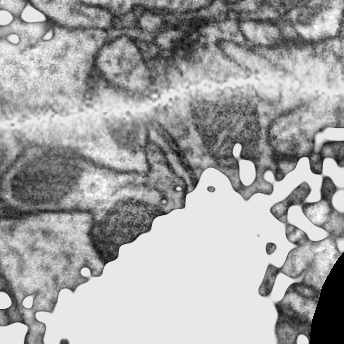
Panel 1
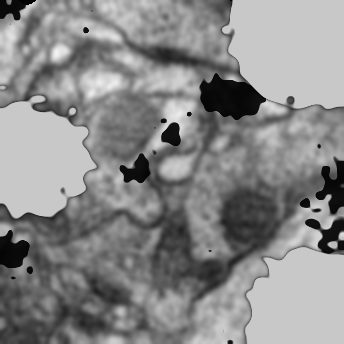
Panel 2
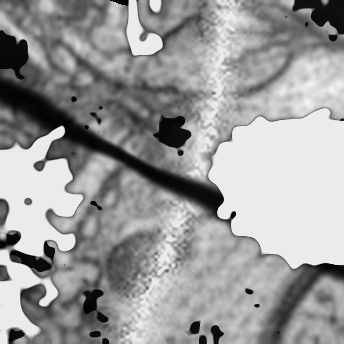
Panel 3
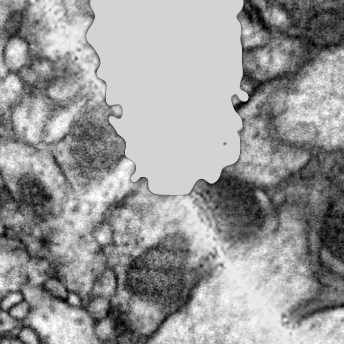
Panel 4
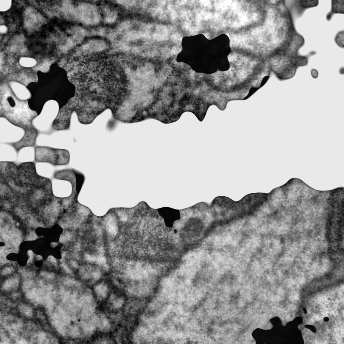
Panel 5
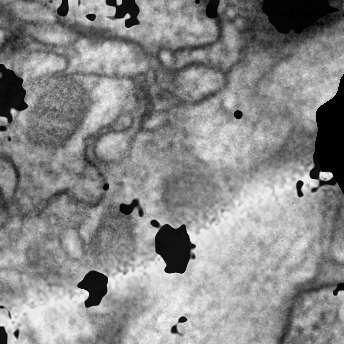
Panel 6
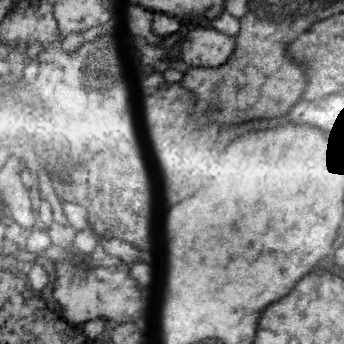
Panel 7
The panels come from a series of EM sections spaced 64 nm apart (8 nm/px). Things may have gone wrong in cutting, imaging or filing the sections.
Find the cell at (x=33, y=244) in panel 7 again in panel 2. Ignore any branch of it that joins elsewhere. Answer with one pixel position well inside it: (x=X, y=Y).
(x=52, y=305)

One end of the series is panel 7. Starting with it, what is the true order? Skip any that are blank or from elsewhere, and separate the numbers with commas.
7, 2, 6, 5, 4, 3, 1

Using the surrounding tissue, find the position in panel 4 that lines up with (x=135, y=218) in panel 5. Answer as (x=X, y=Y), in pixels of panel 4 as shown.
(x=146, y=252)

